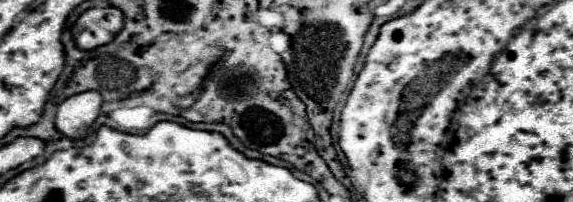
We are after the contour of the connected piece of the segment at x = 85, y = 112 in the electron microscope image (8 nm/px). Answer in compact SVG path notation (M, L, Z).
M94 90L80 92L70 96L58 106L56 112L56 128L70 140L84 138L90 130L94 120L100 116L102 96Z

